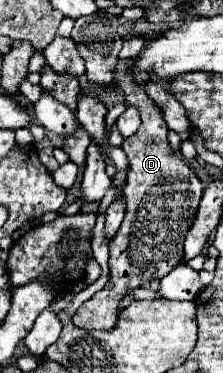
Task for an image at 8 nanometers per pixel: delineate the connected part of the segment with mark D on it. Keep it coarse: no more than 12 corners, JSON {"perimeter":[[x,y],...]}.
{"perimeter":[[126,64],[116,66],[142,126],[124,138],[126,216],[110,280],[72,322],[110,330],[118,300],[182,262],[204,184]]}

